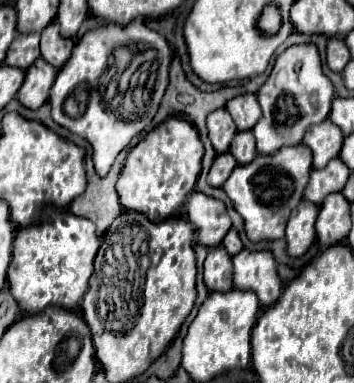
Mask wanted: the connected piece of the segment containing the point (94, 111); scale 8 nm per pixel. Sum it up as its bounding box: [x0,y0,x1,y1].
[50,18,172,176]

